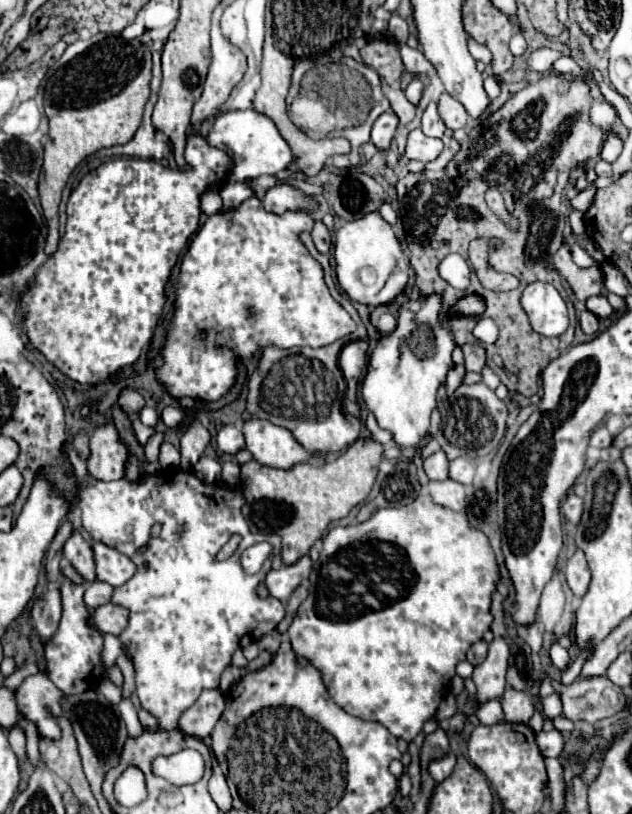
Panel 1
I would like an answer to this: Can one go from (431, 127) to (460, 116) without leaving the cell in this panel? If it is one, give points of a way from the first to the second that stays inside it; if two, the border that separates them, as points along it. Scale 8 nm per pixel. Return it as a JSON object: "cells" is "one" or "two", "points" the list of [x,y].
{"cells":"two","points":[[435,100],[438,107],[439,115],[441,116],[441,119],[445,122],[445,125],[448,128]]}

